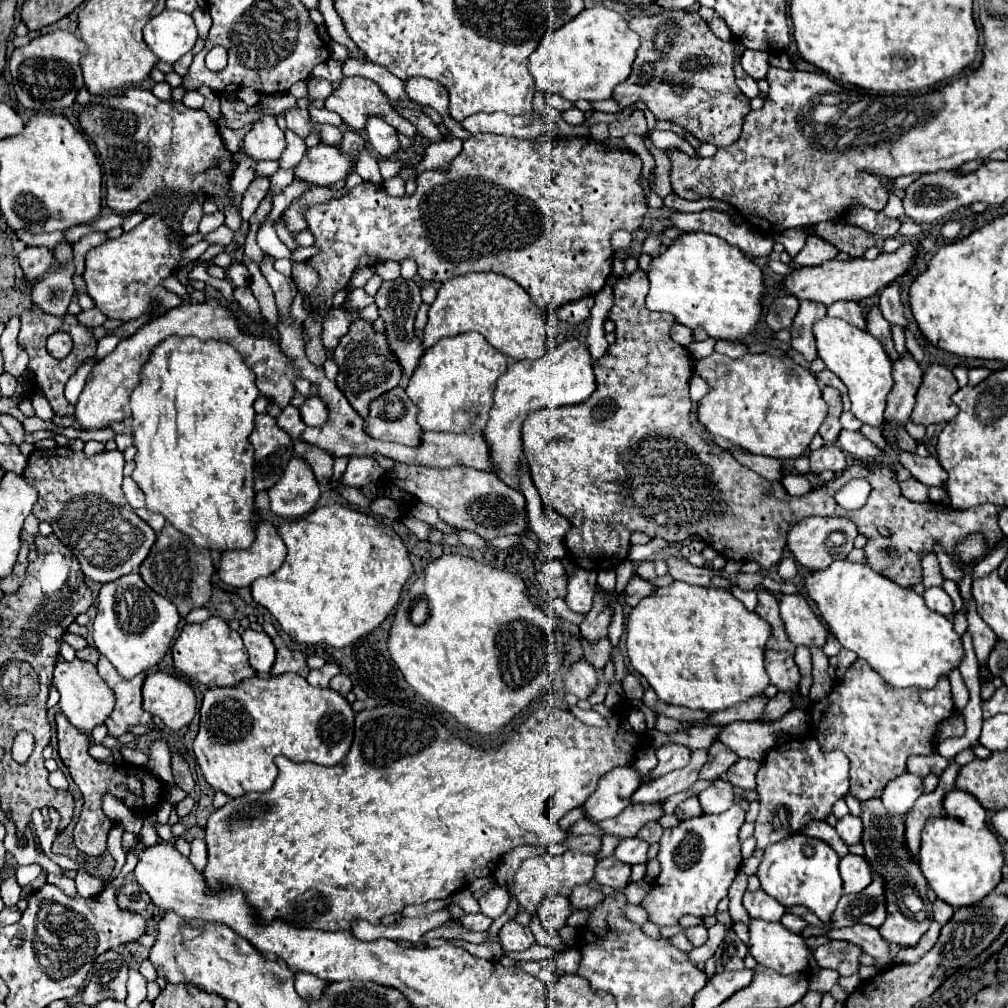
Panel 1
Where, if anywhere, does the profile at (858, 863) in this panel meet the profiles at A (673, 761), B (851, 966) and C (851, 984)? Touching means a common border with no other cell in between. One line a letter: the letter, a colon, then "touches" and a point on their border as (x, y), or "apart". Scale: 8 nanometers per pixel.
A: apart
B: apart
C: apart

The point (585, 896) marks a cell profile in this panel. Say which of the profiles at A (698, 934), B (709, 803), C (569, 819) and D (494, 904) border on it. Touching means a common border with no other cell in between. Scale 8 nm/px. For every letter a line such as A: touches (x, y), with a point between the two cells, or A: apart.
A: apart
B: apart
C: apart
D: apart

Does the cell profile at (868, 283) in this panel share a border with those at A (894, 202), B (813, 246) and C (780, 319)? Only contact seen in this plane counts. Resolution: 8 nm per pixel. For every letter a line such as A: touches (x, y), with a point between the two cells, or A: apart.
A: apart
B: touches (815, 265)
C: touches (793, 295)

